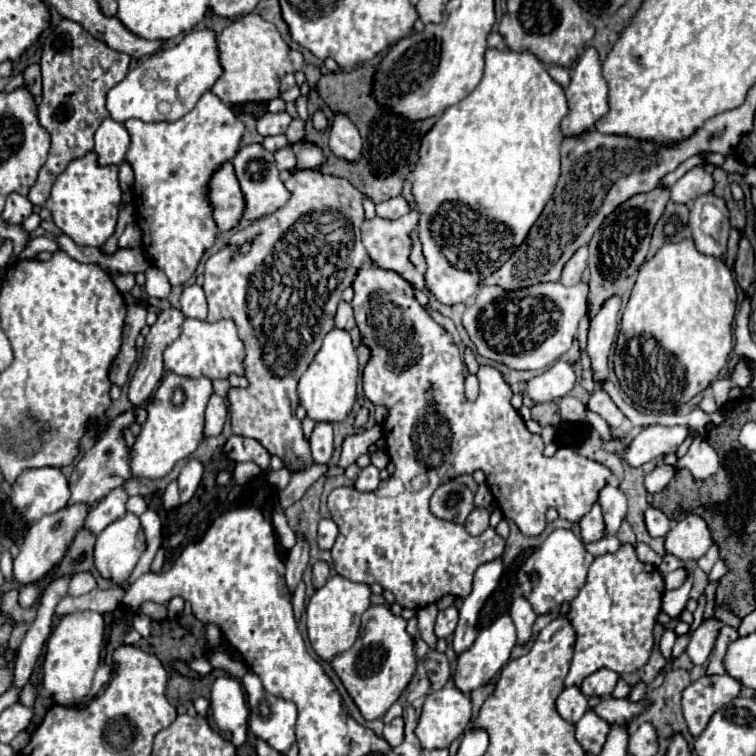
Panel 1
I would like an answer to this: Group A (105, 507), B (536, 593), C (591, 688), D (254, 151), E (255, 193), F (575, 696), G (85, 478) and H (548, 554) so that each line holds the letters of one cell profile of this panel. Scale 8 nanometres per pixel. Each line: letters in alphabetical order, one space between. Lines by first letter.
A
B H
C
D E
F
G

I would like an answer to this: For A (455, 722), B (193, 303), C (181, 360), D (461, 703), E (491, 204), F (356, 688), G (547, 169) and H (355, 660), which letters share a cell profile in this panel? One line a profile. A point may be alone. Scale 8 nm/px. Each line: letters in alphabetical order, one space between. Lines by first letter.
A D
B
C
E G
F H

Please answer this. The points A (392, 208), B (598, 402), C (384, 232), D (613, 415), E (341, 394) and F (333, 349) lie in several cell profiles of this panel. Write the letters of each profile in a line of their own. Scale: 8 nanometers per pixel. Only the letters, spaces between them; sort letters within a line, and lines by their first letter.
A
B D
C
E F

